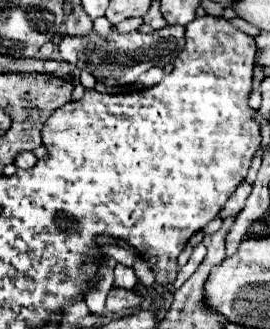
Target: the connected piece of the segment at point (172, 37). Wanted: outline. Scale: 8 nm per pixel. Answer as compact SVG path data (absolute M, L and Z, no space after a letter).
M167 25L159 31L153 31L151 35L143 35L137 31L119 35L115 29L111 29L111 35L107 37L107 41L99 37L95 31L91 31L89 35L77 35L77 37L65 35L59 43L59 51L65 61L75 63L81 69L87 69L89 73L95 75L97 81L115 79L117 85L127 85L137 81L139 75L147 71L149 67L165 67L167 63L173 63L179 51L183 49L183 45L185 45L185 27Z

